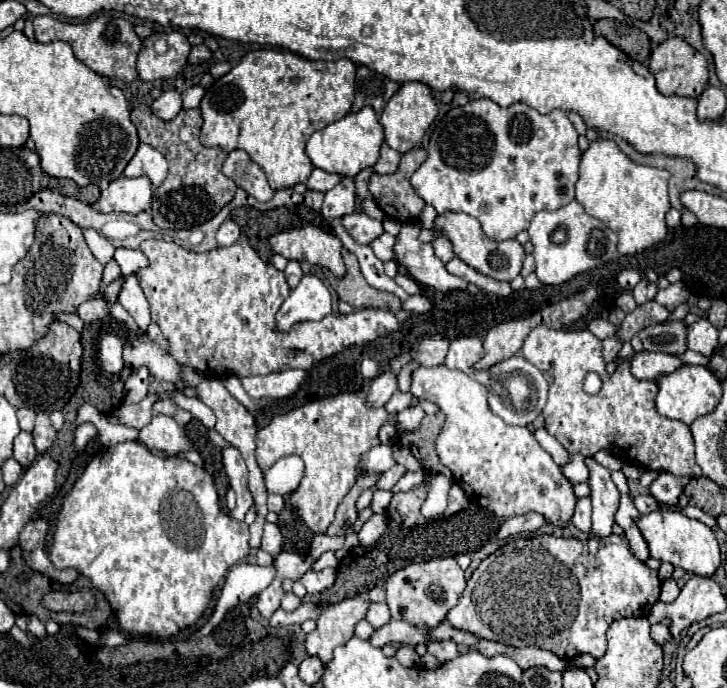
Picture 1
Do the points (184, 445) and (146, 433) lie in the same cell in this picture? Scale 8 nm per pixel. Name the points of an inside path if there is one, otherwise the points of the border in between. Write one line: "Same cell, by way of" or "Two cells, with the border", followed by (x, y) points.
Same cell, by way of (165, 443)

